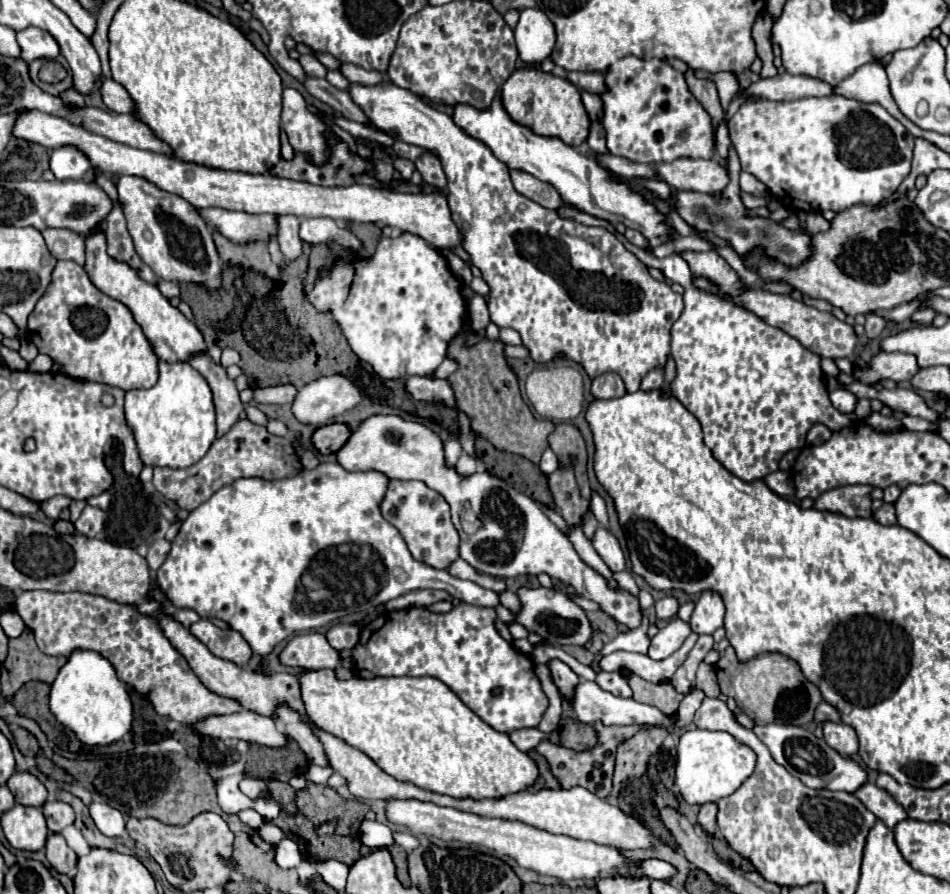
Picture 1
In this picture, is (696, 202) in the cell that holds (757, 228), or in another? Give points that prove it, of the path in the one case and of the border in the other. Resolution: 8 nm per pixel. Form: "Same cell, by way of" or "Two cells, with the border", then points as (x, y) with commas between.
Same cell, by way of (727, 219)

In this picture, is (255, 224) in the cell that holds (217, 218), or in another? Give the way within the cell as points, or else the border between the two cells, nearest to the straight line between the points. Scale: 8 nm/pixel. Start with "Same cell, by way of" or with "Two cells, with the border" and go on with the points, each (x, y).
Same cell, by way of (236, 221)

